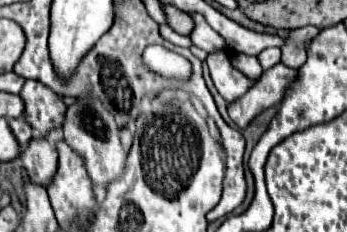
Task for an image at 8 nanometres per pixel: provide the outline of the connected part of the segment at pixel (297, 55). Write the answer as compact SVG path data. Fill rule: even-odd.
M300 27L300 29L292 29L290 35L284 39L282 49L282 63L286 67L298 69L304 61L306 61L306 43L318 33L320 29L316 27Z

